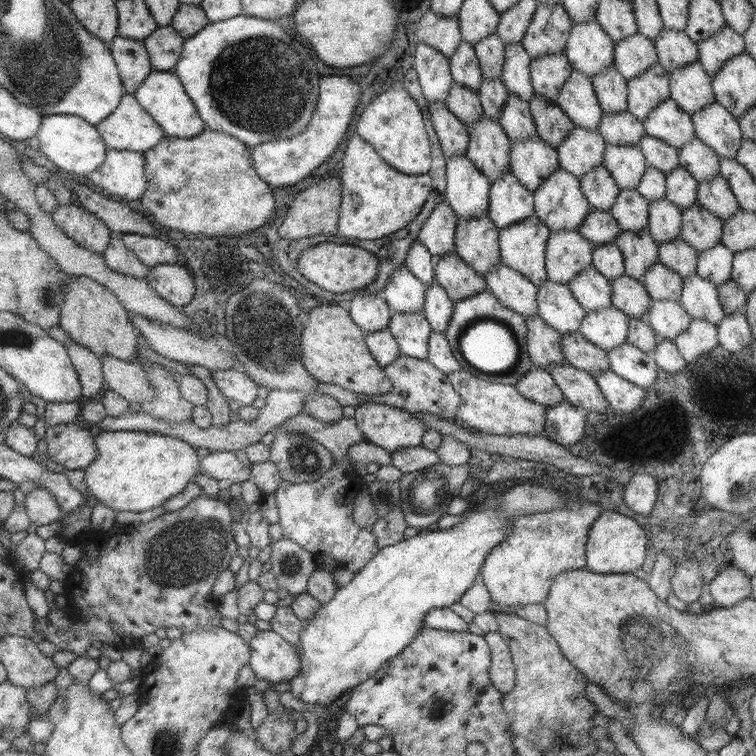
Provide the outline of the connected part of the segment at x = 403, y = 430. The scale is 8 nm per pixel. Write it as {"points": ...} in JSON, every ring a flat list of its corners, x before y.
{"points":[[382,403,355,406,354,414,365,440,391,453,420,446,427,430,426,424,411,412]]}

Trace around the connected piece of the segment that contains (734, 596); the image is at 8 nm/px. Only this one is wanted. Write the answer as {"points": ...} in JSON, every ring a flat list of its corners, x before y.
{"points":[[732,564,723,567,718,576,709,582,708,588,715,600,714,604,726,608,738,604,752,594,750,577]]}

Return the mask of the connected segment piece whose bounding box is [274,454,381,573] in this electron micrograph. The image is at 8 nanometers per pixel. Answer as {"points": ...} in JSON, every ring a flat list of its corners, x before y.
{"points":[[344,455,340,461,334,460,332,467,316,479,314,482,291,483,282,481,276,489,275,498,280,515,280,526,283,528,283,536,302,546,315,556,330,556,337,561,339,568,344,568,357,573,369,560,372,560,381,549,376,543,376,537,370,527,360,527,353,518,354,502,357,493,364,488,359,476,354,469,354,463,348,455]]}

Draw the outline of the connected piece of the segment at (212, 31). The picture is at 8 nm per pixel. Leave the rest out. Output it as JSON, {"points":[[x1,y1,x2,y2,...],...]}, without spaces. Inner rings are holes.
{"points":[[244,14,236,15,226,20,209,23,197,34,185,39,183,46,182,54,176,63,174,71,184,85,188,96,196,105,198,116,204,121,206,129,230,134,230,136,236,137,240,142,243,142,251,148,274,139,296,136,298,133,304,131,304,129,308,127,308,124,310,124,312,106,316,106,316,96,318,96,318,86,320,86,320,76,318,76,318,68,316,68,318,62,316,62,316,58,312,56,312,52,310,52,306,46,302,46,302,44,300,44,296,38,292,38,292,36,288,38,288,34,282,30,282,26,277,24,275,20,266,20]]}

